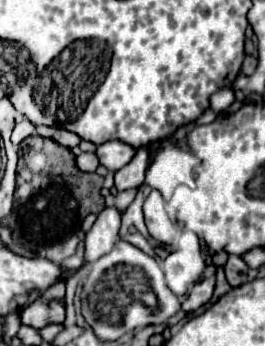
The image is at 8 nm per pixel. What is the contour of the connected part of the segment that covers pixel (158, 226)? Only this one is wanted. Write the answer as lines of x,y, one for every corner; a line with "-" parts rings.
152,190
144,202
144,220
146,220
146,228
148,228
150,236
154,240
158,240
160,244
174,246
178,242
180,232
176,230
170,216
166,214
164,198
158,190

